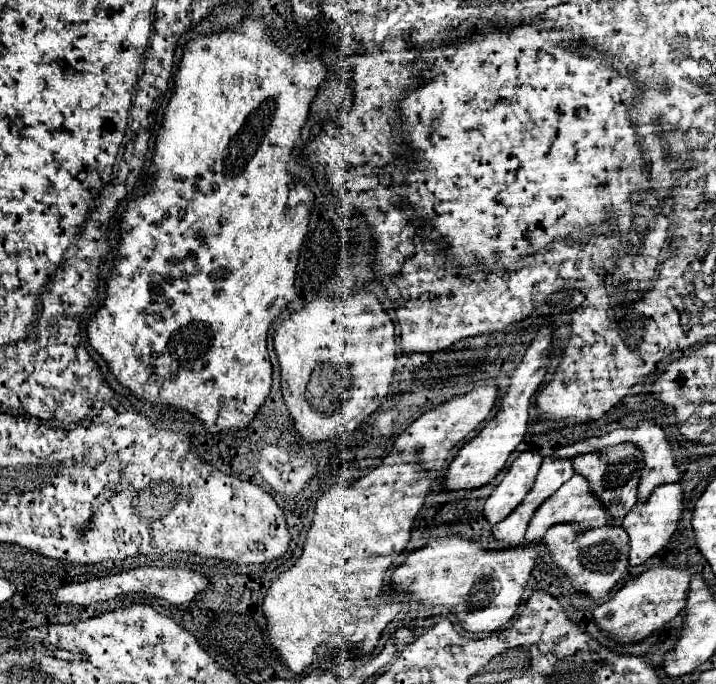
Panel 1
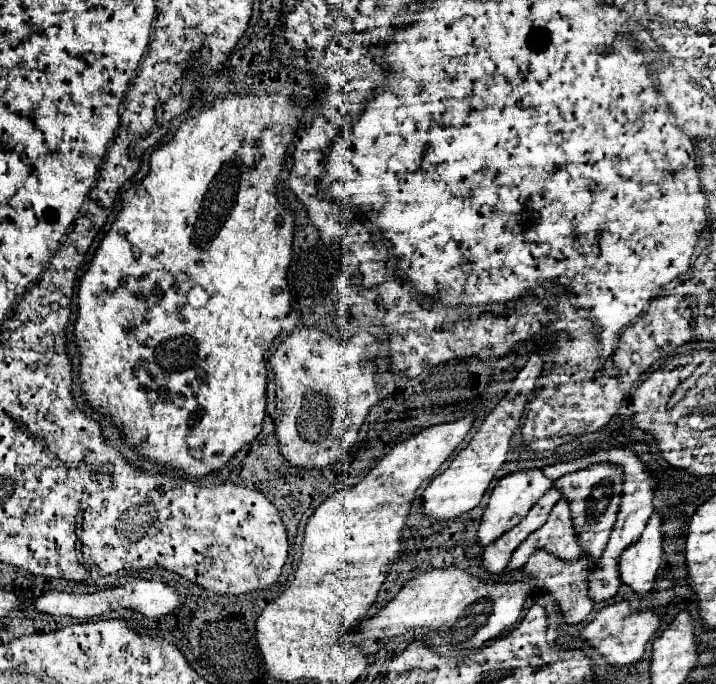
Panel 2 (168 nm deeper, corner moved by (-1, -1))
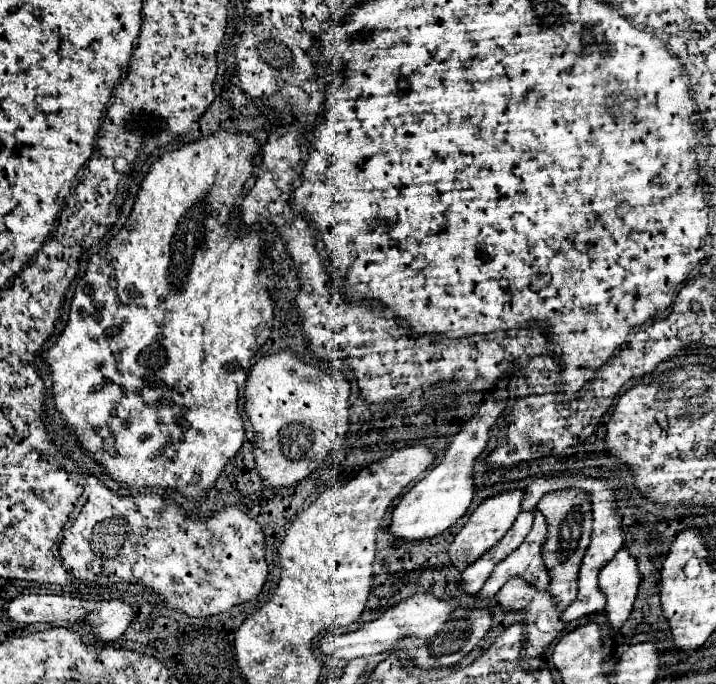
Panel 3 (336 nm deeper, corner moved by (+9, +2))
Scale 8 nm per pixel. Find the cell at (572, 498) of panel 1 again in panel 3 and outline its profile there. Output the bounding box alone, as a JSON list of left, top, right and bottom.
[480,512,550,596]

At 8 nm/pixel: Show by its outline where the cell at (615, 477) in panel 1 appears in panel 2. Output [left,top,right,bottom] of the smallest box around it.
[554,465,622,561]

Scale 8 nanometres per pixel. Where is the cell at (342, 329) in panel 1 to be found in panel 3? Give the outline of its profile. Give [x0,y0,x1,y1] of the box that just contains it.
[246,348,350,486]

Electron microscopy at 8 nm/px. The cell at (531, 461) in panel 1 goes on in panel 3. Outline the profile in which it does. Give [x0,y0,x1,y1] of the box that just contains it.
[450,488,524,570]

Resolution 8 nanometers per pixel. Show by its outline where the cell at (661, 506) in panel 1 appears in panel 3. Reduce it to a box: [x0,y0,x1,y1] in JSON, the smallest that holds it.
[598,548,638,632]

